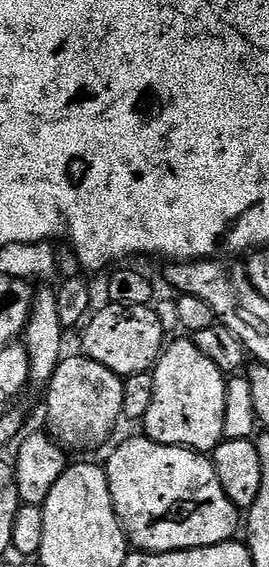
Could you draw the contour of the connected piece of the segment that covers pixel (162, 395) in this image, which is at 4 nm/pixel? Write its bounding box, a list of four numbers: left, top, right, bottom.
[142,338,226,452]

